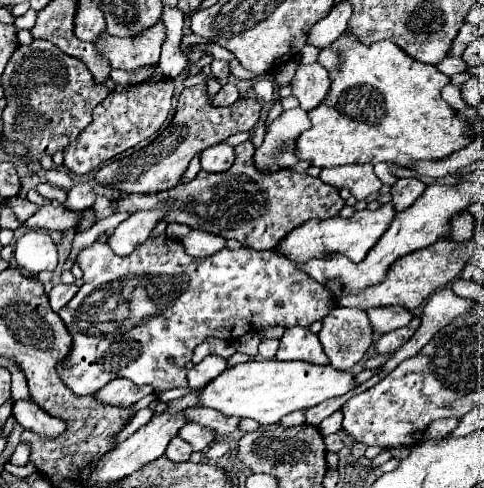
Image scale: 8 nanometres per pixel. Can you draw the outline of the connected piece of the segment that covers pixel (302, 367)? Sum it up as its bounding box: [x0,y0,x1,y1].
[197,360,355,424]

